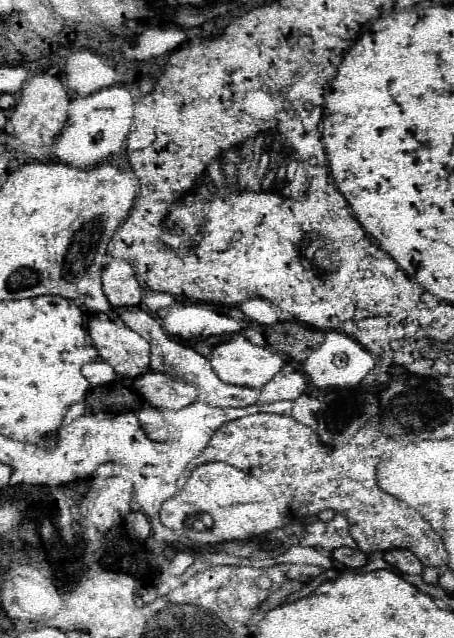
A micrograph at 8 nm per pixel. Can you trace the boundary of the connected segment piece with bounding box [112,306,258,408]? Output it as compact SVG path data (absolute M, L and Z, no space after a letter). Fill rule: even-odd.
M134 306L134 308L112 308L112 312L114 312L114 316L118 320L122 320L126 326L134 328L140 336L144 336L148 340L148 344L150 344L150 368L152 370L166 372L172 378L182 378L182 380L198 386L206 394L208 402L214 404L214 406L248 408L250 404L256 404L258 402L258 390L256 388L250 388L250 386L234 386L234 384L226 384L224 380L220 380L206 356L198 354L190 346L180 344L176 338L170 338L170 334L166 334L166 330L162 328L160 319L150 316L148 312L144 312L144 308L140 308L140 306Z

